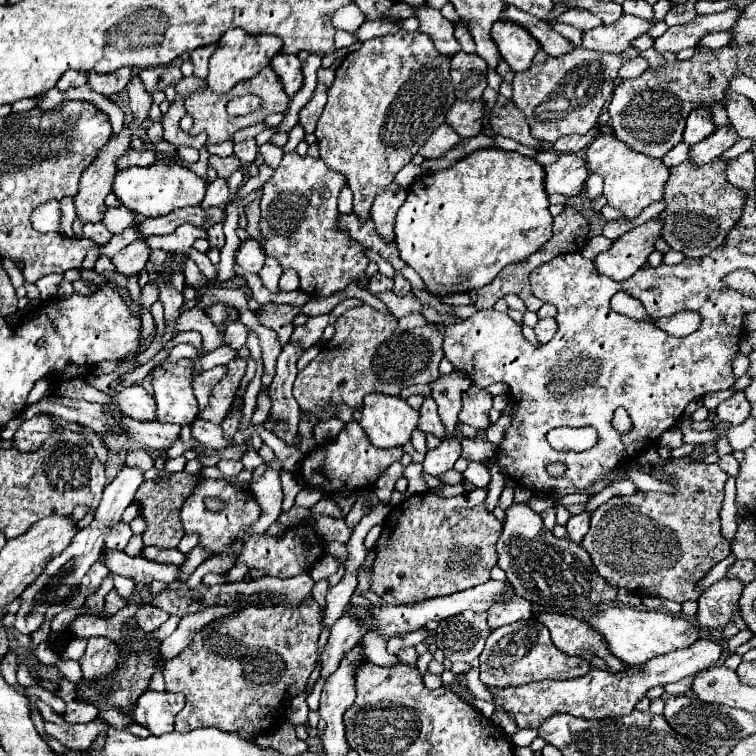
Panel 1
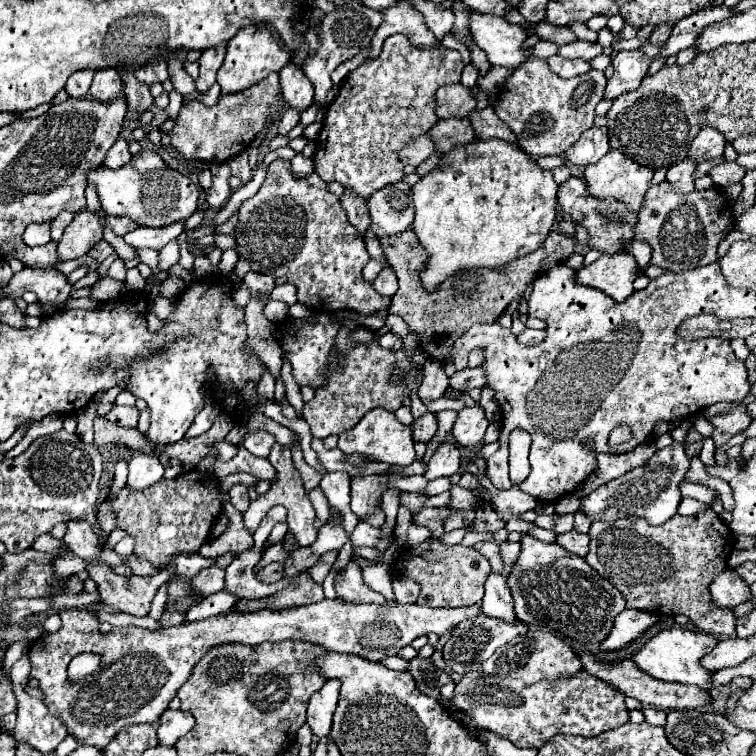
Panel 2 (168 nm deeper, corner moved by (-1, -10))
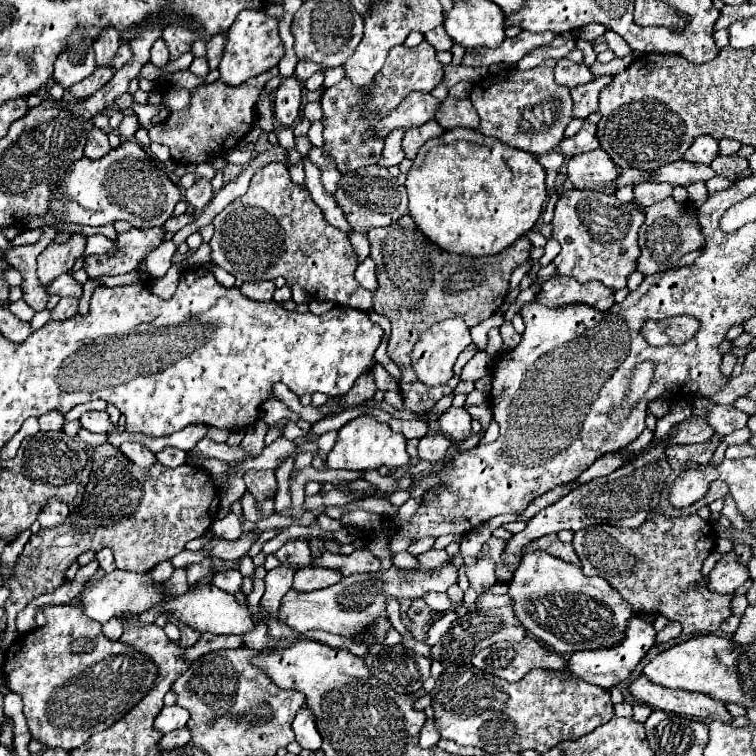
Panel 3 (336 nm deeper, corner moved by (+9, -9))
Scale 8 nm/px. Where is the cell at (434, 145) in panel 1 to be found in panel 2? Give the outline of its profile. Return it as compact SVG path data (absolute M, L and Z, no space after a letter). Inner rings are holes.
M418 136L414 140L410 140L404 150L398 152L400 156L400 162L404 164L410 164L410 166L418 166L422 164L430 154L434 154L434 144L428 136Z

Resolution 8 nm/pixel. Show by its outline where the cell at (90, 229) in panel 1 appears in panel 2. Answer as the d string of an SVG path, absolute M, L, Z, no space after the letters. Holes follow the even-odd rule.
M104 240L98 242L98 244L88 252L88 256L92 256L98 264L102 264L110 254L112 254L112 246L110 246L108 242L104 242Z

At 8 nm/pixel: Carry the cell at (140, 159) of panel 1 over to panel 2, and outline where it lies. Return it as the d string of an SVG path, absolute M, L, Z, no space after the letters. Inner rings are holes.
M120 136L120 138L112 144L112 148L106 152L104 166L116 170L116 168L120 168L122 164L128 164L130 160L132 160L132 154L128 152L128 142Z

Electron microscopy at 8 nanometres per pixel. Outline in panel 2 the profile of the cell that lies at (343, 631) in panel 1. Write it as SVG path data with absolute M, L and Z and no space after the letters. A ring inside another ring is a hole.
M328 680L312 698L308 704L306 712L306 722L318 738L330 736L332 728L332 714L336 710L338 702L338 692L340 692L340 682L338 680Z

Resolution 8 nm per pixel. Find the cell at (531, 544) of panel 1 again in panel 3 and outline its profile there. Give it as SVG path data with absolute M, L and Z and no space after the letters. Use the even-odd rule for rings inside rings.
M546 551L522 555L520 567L508 583L512 611L522 627L556 653L574 653L610 647L622 639L626 619L634 613L630 605L602 577L586 577L578 565L566 563Z

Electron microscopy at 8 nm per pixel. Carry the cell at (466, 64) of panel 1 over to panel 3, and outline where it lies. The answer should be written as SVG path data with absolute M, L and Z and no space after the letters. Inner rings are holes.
M414 91L396 109L392 109L386 117L382 117L376 123L374 131L380 137L386 137L390 131L394 131L398 127L402 127L402 129L420 127L422 123L436 119L438 111L440 111L440 101L436 97L432 97L430 93Z

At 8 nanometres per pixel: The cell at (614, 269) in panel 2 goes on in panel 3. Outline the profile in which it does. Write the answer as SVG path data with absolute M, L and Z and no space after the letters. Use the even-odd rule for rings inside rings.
M556 275L544 281L540 301L548 307L558 307L566 303L586 303L596 307L598 311L606 311L614 305L614 291L598 281L580 283L576 277Z

